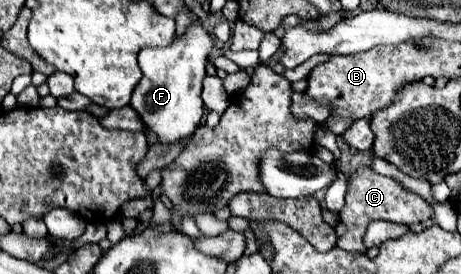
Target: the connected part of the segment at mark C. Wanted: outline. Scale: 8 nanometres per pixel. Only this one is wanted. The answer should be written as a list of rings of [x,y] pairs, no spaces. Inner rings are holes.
[[[360,167],[360,169],[352,171],[350,179],[348,179],[346,203],[340,211],[340,223],[346,225],[346,233],[342,237],[338,237],[336,247],[344,249],[344,251],[364,251],[362,237],[364,237],[364,231],[370,221],[383,219],[412,225],[412,223],[422,223],[422,221],[430,219],[432,213],[434,213],[434,209],[420,195],[404,189],[396,179],[378,175],[370,167]]]

